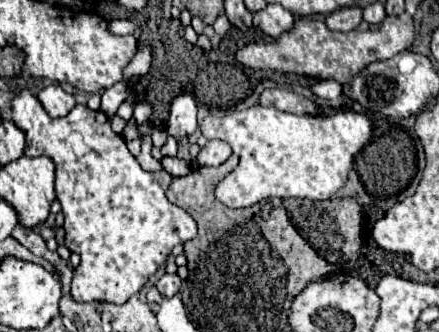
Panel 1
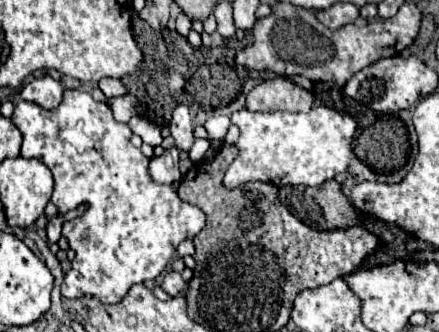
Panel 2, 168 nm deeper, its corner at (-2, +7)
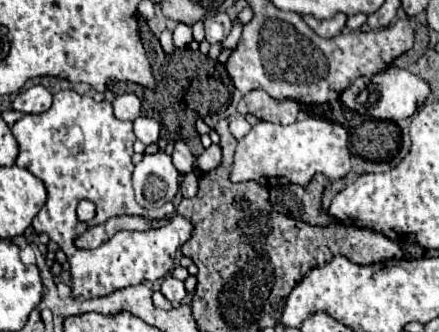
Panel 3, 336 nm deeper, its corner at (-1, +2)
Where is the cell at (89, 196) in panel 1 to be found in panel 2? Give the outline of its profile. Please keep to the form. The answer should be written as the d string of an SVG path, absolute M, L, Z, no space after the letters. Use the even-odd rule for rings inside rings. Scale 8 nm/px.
M67 89L59 109L55 111L47 111L37 103L21 99L15 105L11 119L23 133L21 155L35 157L51 169L55 179L51 201L57 209L65 213L81 207L83 203L87 205L87 211L81 217L63 225L63 235L69 239L69 247L77 253L77 259L73 259L73 267L61 285L61 293L67 299L91 295L103 303L119 303L135 283L155 279L163 273L177 251L177 245L183 239L193 239L205 227L205 213L199 207L179 199L171 185L161 185L151 179L149 159L141 153L141 149L131 145L133 133L129 125L115 121L109 105L95 101L91 93Z

